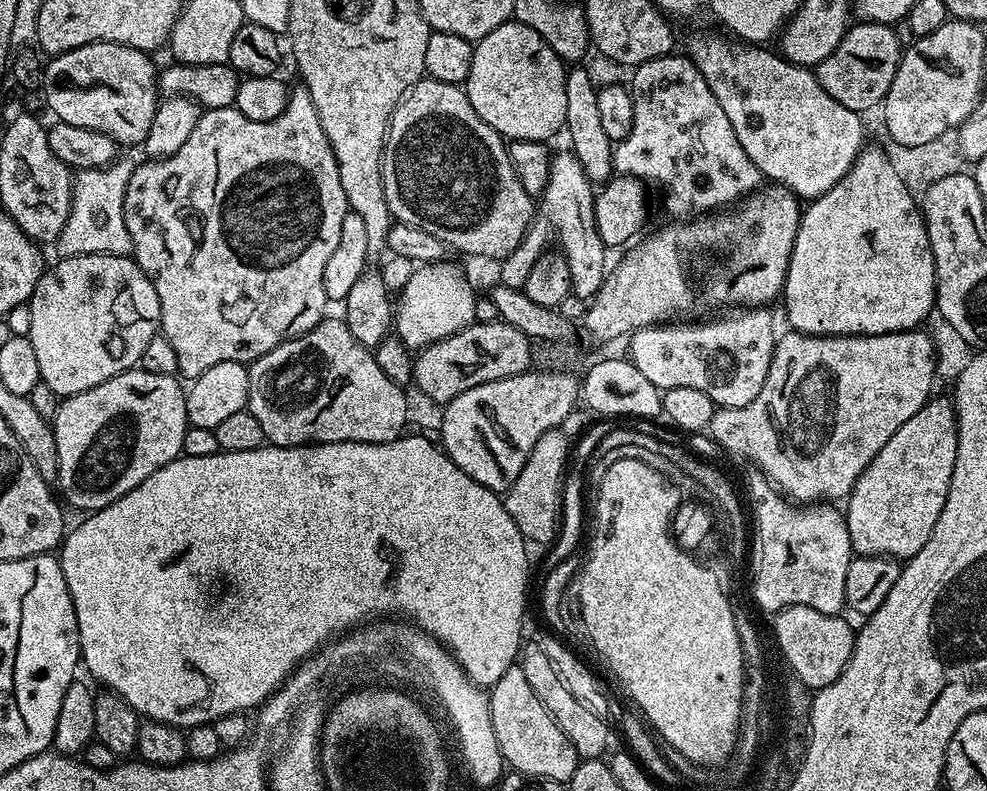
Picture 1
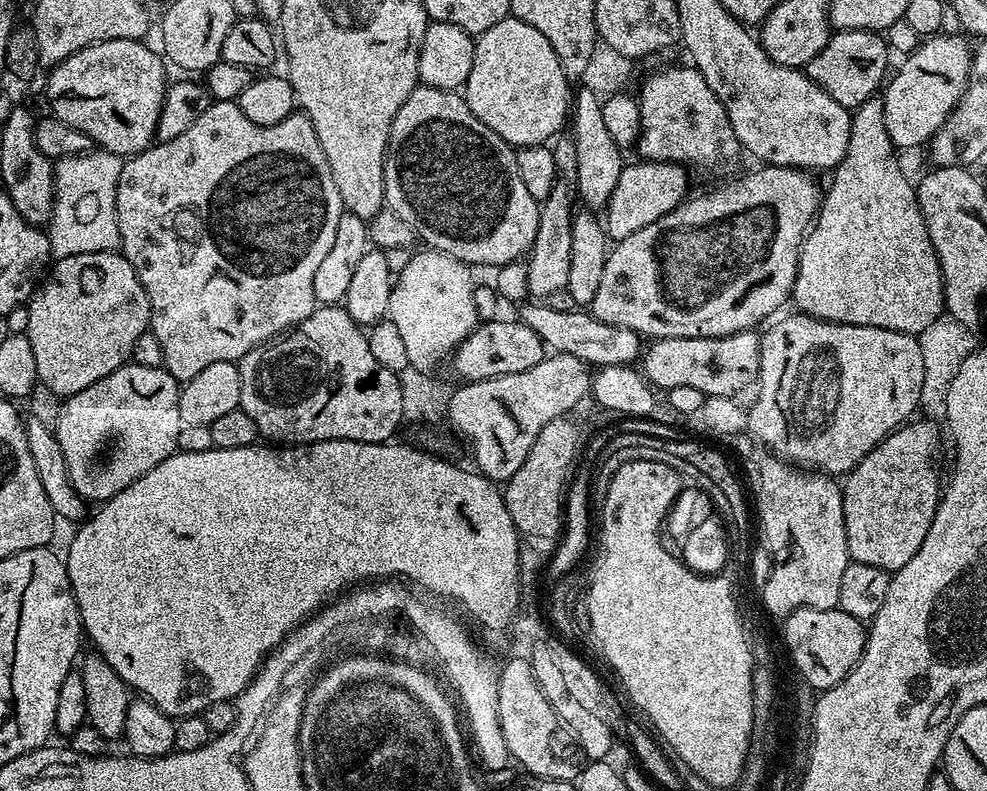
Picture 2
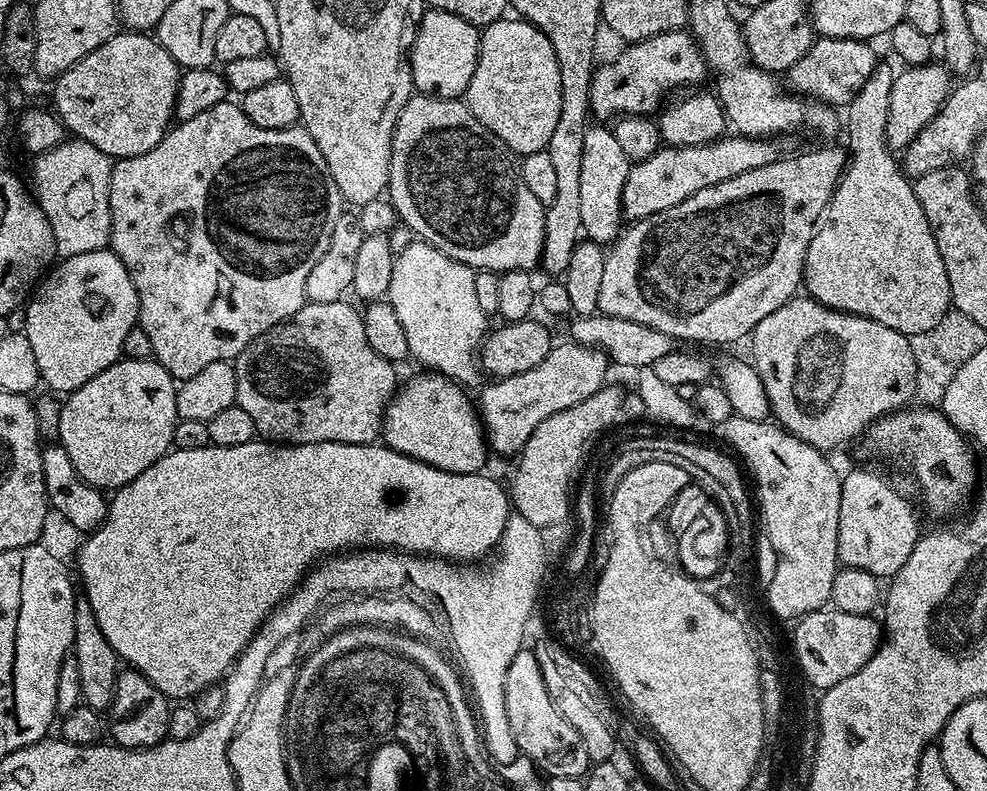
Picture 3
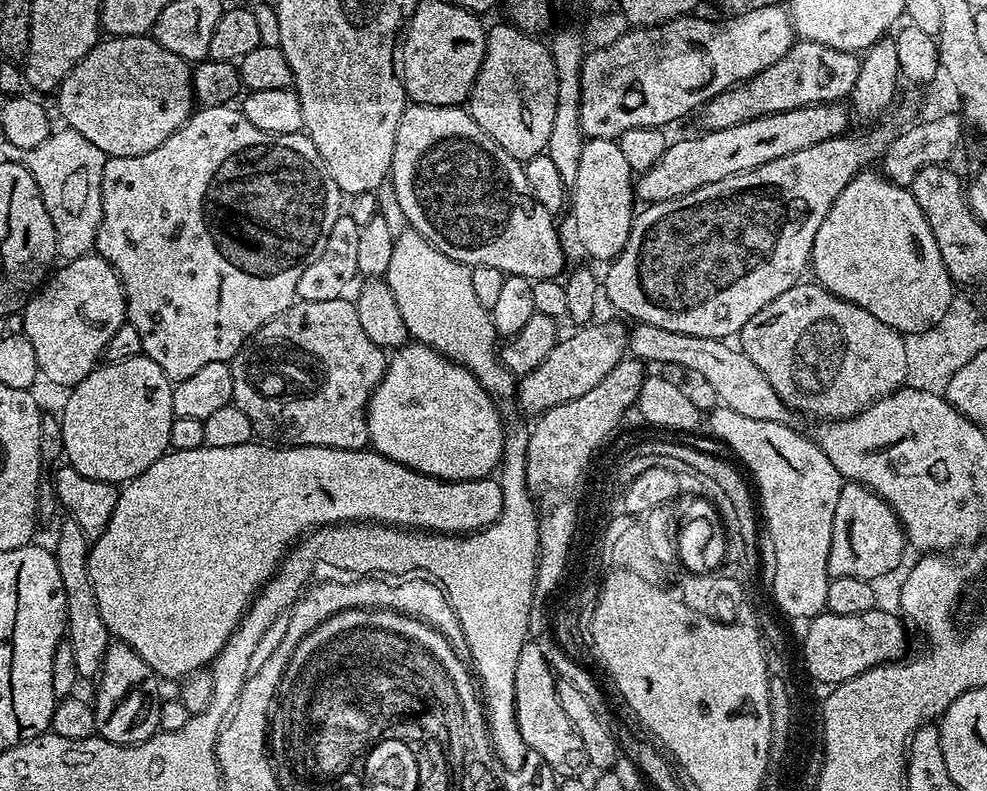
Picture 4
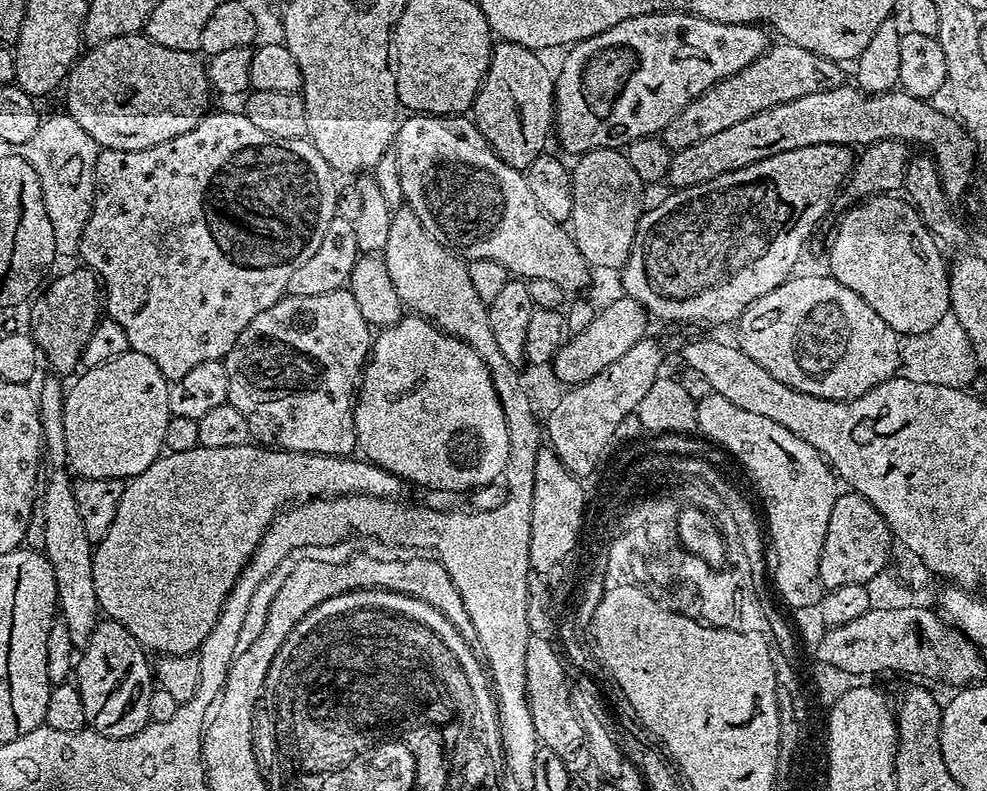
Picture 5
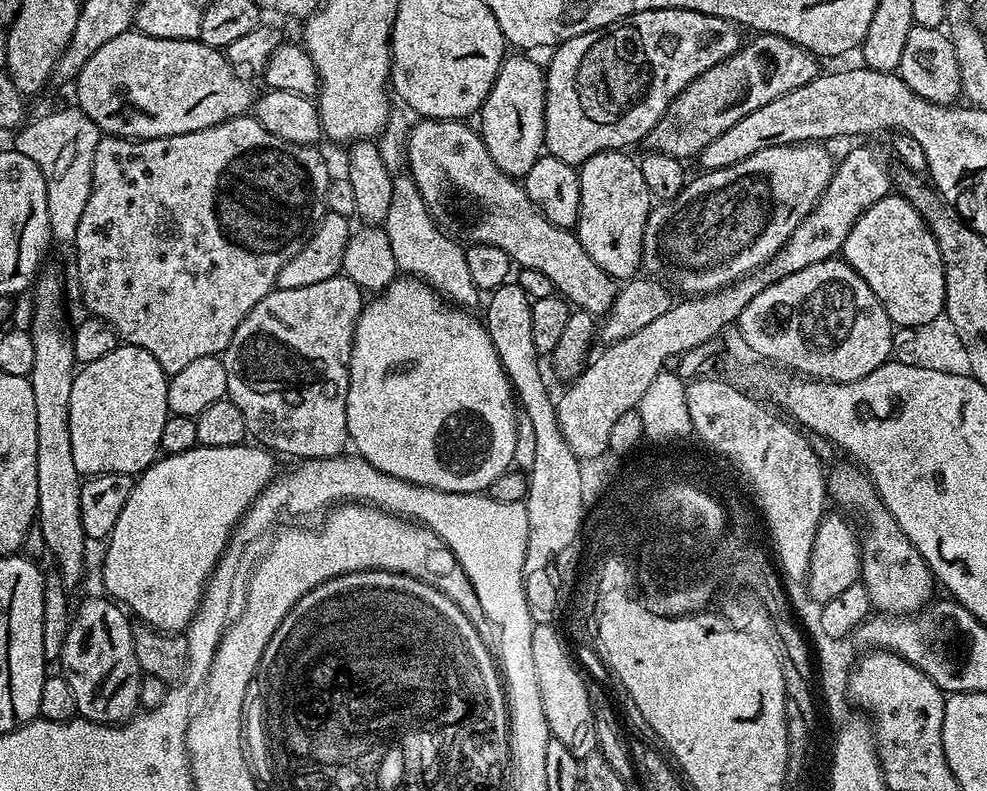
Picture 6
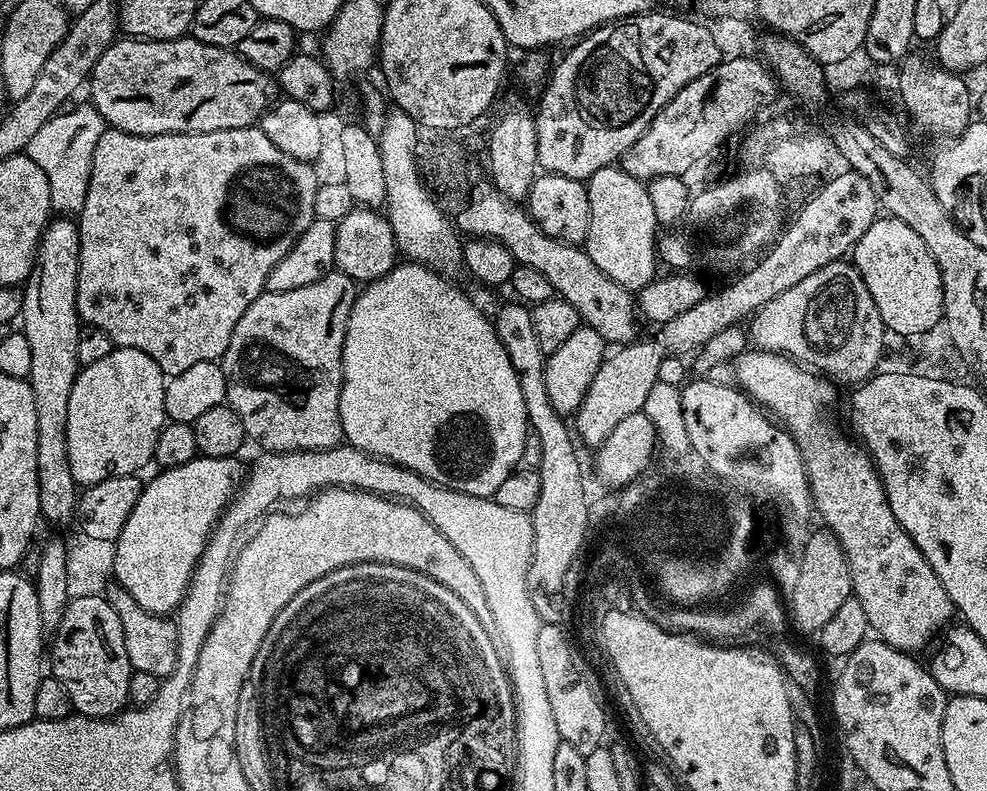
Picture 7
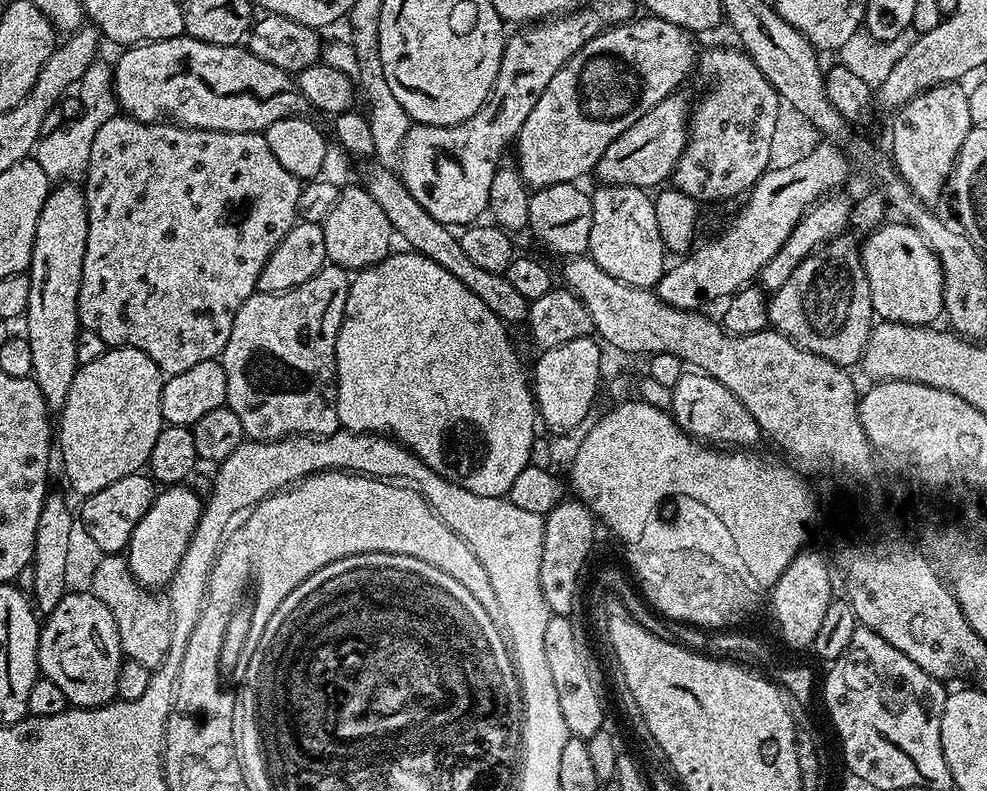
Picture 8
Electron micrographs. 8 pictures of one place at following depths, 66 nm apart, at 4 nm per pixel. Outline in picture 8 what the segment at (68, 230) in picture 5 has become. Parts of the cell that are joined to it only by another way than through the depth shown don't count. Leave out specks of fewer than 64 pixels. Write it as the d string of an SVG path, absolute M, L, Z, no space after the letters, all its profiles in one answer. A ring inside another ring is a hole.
M97 62L88 67L86 74L77 83L76 90L80 92L83 112L81 116L77 120L70 121L69 119L53 133L41 135L40 139L36 141L34 158L38 162L38 166L42 166L49 181L52 182L64 182L69 178L76 178L76 175L79 177L87 169L90 146L94 146L94 134L98 134L102 122L108 121L118 112L112 87L112 71L109 65Z

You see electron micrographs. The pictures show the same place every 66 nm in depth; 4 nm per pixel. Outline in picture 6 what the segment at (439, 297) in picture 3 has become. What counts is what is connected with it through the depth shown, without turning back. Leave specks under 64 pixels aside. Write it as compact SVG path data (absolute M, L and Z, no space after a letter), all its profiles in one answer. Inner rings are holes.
M401 174L393 179L390 214L386 214L382 227L390 238L390 250L394 250L394 262L401 273L423 280L453 305L470 306L475 302L478 290L470 278L464 248L433 222L411 176Z

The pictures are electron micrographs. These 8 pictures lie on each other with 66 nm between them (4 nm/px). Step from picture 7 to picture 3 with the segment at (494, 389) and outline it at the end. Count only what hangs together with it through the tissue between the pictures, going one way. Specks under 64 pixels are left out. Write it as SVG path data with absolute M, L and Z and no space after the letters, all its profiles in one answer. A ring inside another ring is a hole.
M424 370L421 373L421 376L416 376L405 384L403 381L398 391L388 401L388 408L384 411L383 443L410 458L421 460L447 472L466 474L481 471L485 467L484 459L490 456L490 449L477 405L473 401L472 404L468 401L468 396L464 393L467 391L451 376L444 376L431 370Z

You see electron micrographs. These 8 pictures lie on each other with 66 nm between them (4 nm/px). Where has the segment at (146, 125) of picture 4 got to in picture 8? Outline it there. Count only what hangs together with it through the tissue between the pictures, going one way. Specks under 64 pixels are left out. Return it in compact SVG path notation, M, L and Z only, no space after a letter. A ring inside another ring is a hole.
M187 34L175 36L174 38L166 38L165 40L149 40L147 44L137 44L128 46L123 49L124 52L117 58L116 64L112 71L112 87L115 93L115 101L119 111L125 116L130 116L134 120L141 120L147 124L155 124L161 117L167 118L169 121L175 122L185 128L201 128L202 130L214 130L215 132L259 132L263 133L265 128L270 127L274 122L278 122L287 116L295 116L303 113L306 108L306 101L300 92L297 81L293 79L289 73L284 72L278 66L274 66L270 62L262 62L262 58L258 58L254 53L249 52L247 47L240 44L231 44L230 46L222 46L221 44L211 44L210 42L202 42Z

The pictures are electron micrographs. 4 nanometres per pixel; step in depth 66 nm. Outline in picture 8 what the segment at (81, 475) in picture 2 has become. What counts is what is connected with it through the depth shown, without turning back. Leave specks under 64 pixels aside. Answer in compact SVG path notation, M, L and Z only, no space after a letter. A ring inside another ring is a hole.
M109 347L94 362L86 362L77 367L74 382L70 382L70 394L59 409L58 420L58 460L64 463L68 484L80 498L94 494L118 478L140 472L147 465L150 450L158 442L158 434L165 427L162 414L162 390L165 377L160 368L142 350Z

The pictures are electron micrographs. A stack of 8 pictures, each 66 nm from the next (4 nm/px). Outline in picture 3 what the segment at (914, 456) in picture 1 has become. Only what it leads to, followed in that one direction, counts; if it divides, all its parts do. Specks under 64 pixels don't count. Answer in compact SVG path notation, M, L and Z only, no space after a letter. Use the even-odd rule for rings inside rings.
M868 468L843 473L838 502L838 558L843 567L891 578L906 566L906 558L910 558L921 535L915 506L882 473Z

